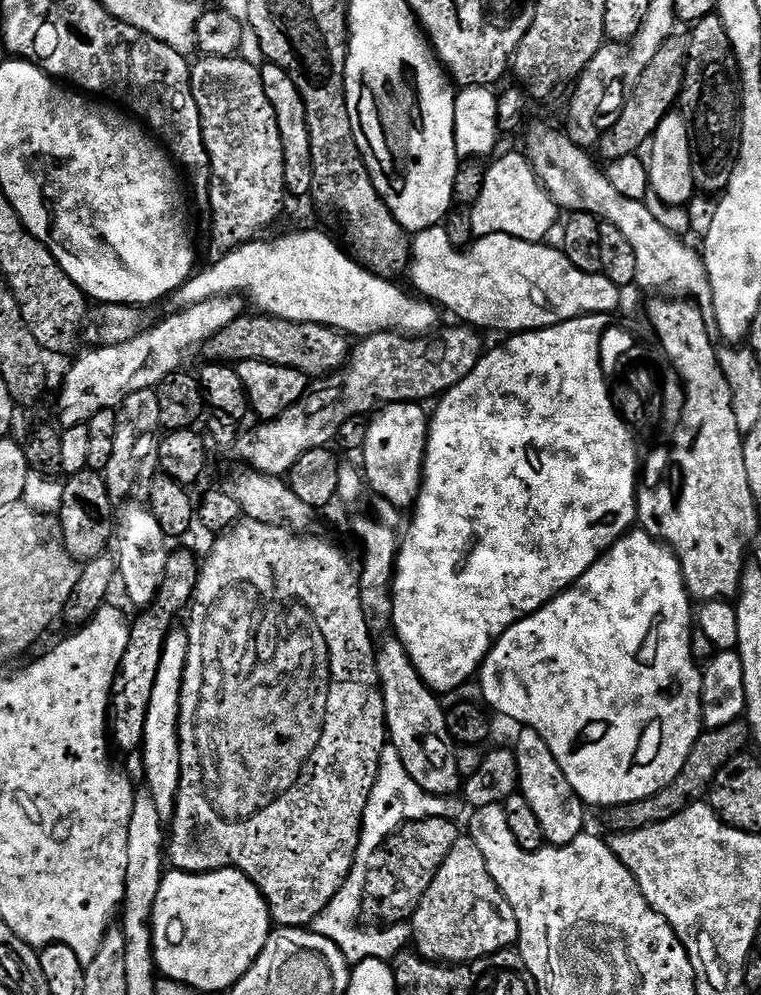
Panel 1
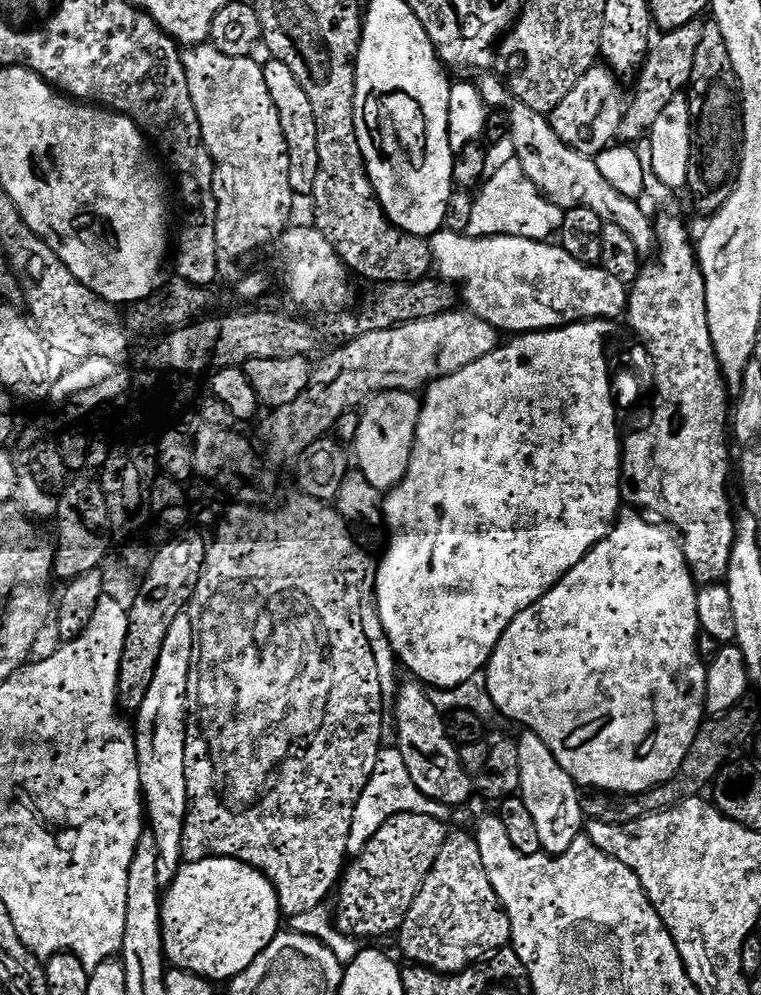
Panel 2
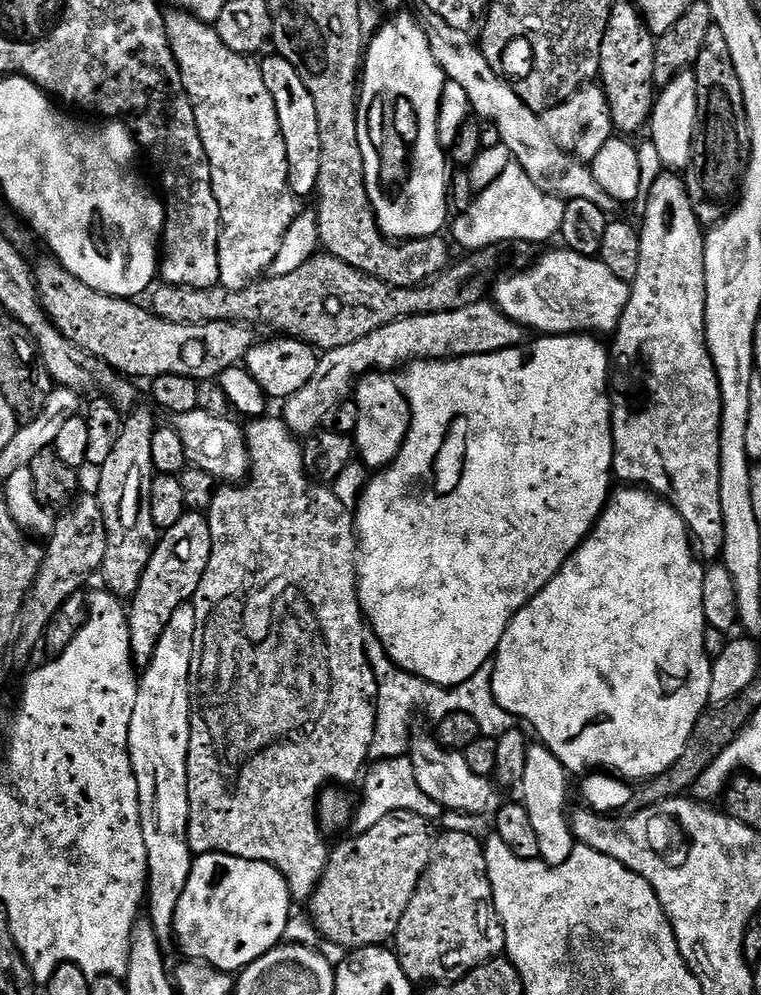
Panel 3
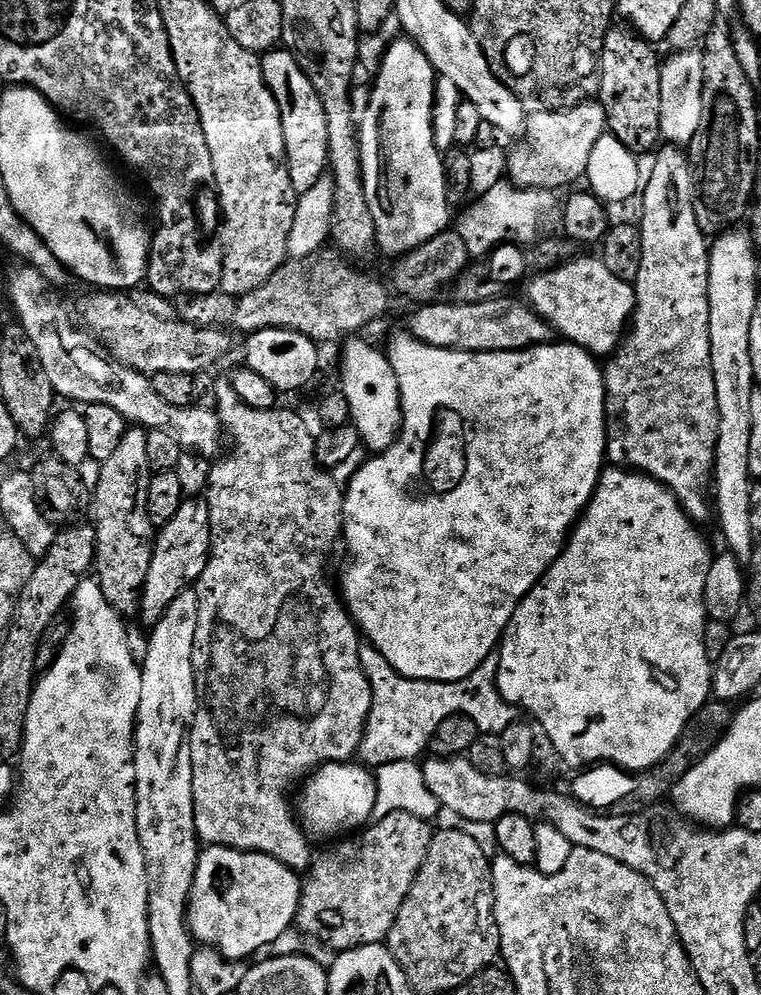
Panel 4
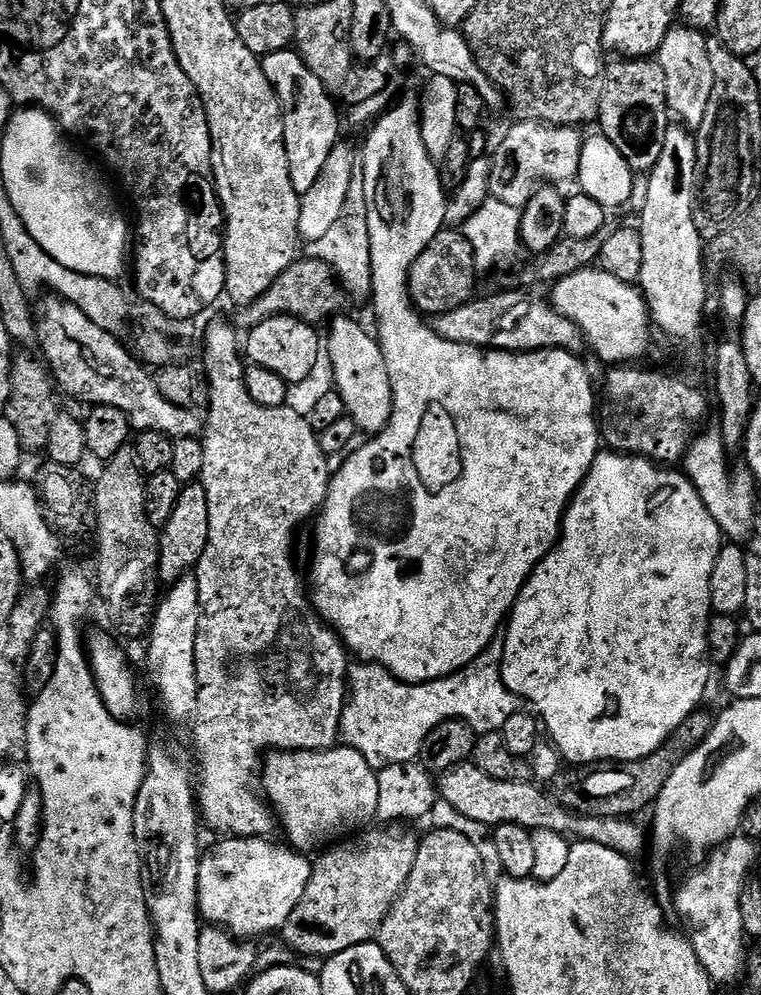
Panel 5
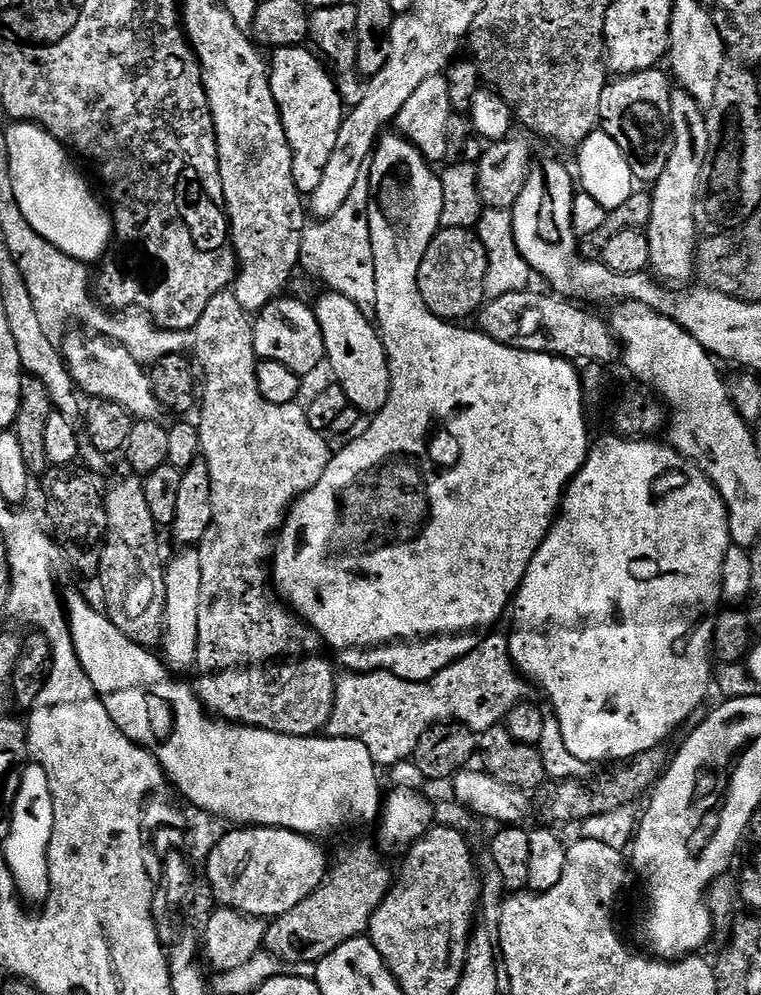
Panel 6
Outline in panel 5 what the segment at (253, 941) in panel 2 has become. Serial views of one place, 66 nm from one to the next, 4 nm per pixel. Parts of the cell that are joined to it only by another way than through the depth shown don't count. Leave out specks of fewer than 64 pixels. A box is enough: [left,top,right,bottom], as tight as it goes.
[198,836,313,938]

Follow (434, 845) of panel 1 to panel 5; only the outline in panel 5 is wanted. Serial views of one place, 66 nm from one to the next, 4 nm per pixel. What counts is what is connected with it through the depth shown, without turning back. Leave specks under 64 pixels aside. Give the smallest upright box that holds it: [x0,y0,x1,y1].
[282,826,421,958]

